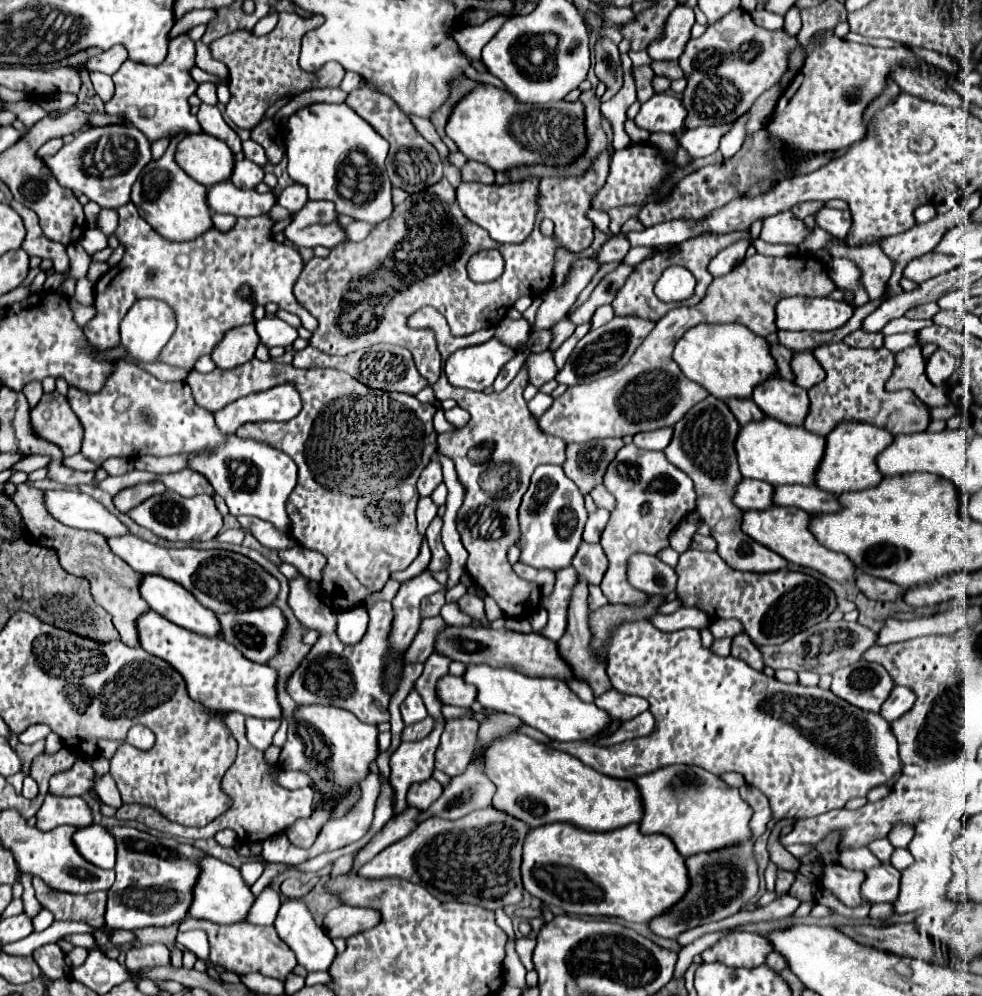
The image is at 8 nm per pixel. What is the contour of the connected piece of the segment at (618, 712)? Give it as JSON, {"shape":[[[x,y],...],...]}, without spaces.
{"shape":[[[612,689],[608,693],[604,693],[602,697],[598,697],[594,701],[594,705],[598,705],[600,709],[604,709],[608,715],[610,715],[610,723],[606,725],[606,729],[602,729],[596,739],[600,737],[608,737],[612,731],[610,731],[610,725],[614,721],[618,723],[624,723],[624,721],[630,721],[634,717],[638,717],[640,713],[648,711],[648,701],[640,699],[640,697],[632,697],[632,695],[622,695],[620,691]]]}

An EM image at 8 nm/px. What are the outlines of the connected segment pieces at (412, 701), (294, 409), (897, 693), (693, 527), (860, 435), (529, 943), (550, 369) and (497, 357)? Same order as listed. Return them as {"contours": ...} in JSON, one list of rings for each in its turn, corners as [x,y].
{"contours":[[[[412,689],[412,691],[408,693],[408,697],[404,699],[400,711],[402,711],[402,719],[404,719],[406,725],[418,723],[418,721],[422,721],[422,719],[428,715],[428,713],[426,713],[426,707],[424,707],[424,701],[422,701],[422,697],[418,695],[416,689]]],[[[274,387],[270,391],[250,393],[248,397],[226,405],[213,415],[221,431],[234,433],[248,421],[290,421],[290,417],[296,417],[300,413],[300,405],[302,401],[294,387]]],[[[896,685],[896,689],[894,689],[892,695],[888,697],[888,701],[882,705],[880,715],[882,715],[886,721],[892,723],[892,721],[896,721],[898,717],[902,717],[904,713],[908,713],[908,709],[912,709],[914,701],[916,701],[916,695],[912,693],[912,689]]],[[[700,519],[698,521],[682,521],[670,535],[670,547],[678,553],[684,553],[686,549],[690,549],[692,537],[696,535],[700,527]]],[[[842,421],[826,437],[826,453],[818,465],[818,473],[814,473],[814,485],[830,493],[860,491],[860,489],[878,485],[882,479],[882,473],[876,467],[876,457],[892,443],[892,439],[894,437],[886,429],[880,429],[876,425]]],[[[520,937],[520,939],[516,939],[516,951],[518,951],[524,967],[526,967],[528,971],[532,971],[532,969],[534,969],[534,963],[532,963],[534,939],[530,939],[530,937]]],[[[550,350],[542,353],[531,353],[525,365],[528,373],[530,373],[530,384],[534,387],[542,387],[550,379],[554,379],[558,373]]],[[[496,339],[454,351],[444,365],[444,373],[454,387],[484,391],[494,383],[500,369],[516,355]]]]}

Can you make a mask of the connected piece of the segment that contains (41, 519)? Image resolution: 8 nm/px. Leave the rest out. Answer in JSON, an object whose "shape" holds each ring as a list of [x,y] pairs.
{"shape":[[[18,485],[16,487],[16,493],[10,496],[10,499],[18,507],[20,517],[22,517],[22,523],[24,523],[30,539],[34,535],[36,537],[36,545],[54,549],[56,555],[58,555],[58,561],[60,561],[62,569],[66,569],[68,573],[72,573],[76,577],[88,579],[94,601],[98,605],[102,605],[112,615],[112,623],[114,623],[114,627],[120,633],[120,641],[126,643],[128,647],[138,647],[136,619],[148,609],[148,603],[142,601],[142,597],[138,593],[138,585],[140,585],[142,575],[136,573],[120,557],[116,557],[110,551],[106,539],[100,537],[100,533],[64,527],[60,521],[56,521],[54,517],[50,517],[48,511],[46,511],[46,507],[44,507],[44,495],[40,493],[40,489],[36,489],[32,485]]]}

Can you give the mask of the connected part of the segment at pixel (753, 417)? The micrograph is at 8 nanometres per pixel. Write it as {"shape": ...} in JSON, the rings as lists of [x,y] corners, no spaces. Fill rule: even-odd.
{"shape":[[[732,399],[732,401],[724,401],[726,405],[730,405],[730,411],[734,413],[736,421],[740,425],[746,425],[750,421],[760,421],[764,417],[764,413],[758,409],[758,405],[748,399],[748,401],[740,401],[740,399]]]}

